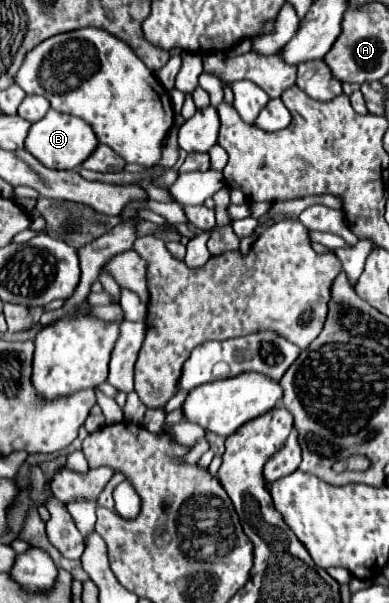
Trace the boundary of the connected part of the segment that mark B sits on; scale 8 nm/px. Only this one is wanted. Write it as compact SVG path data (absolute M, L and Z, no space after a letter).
M51 109L41 121L33 123L29 129L29 135L25 139L25 149L29 153L33 153L39 161L43 161L45 167L53 167L53 169L75 169L79 167L99 145L93 129L89 123L85 123L79 117L73 115L65 115L65 113L57 113L55 109Z

